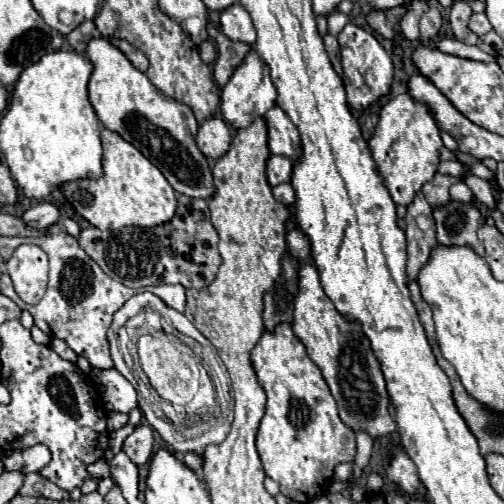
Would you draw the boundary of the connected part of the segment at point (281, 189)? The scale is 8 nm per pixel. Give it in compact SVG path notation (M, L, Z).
M282 183L282 185L276 185L272 189L274 193L274 199L276 201L294 201L294 195L292 195L292 185L290 183Z

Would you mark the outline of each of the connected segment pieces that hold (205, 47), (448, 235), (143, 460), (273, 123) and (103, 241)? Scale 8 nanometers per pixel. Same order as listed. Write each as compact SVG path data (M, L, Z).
M204 41L204 43L200 43L200 57L202 57L202 61L204 63L214 63L214 59L216 59L216 49L214 49L214 45L212 45L212 41Z
M450 201L448 205L434 209L438 243L446 247L466 245L474 249L480 257L484 257L484 247L476 237L480 217L482 215L474 205L462 205L456 201Z
M138 425L134 429L132 435L128 435L128 439L124 441L124 453L140 467L146 465L150 455L152 455L152 447L154 447L154 437L152 437L152 429L148 425Z
M274 105L264 115L266 127L268 127L268 147L272 153L288 155L290 159L296 159L300 155L300 137L294 123L288 119L288 115Z
M178 195L178 209L168 223L156 227L124 227L120 231L100 231L96 227L82 229L80 247L96 259L102 271L126 287L148 287L180 283L186 289L208 287L220 269L218 233L210 223L210 209L204 199Z

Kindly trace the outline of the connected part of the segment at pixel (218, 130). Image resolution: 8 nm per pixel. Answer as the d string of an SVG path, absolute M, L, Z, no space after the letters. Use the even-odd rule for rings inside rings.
M206 119L196 135L198 149L208 157L208 159L218 159L222 157L228 147L230 147L230 131L228 125L222 119Z

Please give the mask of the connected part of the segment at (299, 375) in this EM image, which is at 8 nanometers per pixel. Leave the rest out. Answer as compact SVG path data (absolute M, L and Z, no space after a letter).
M280 323L274 331L264 331L252 349L252 365L268 397L266 413L256 433L256 449L264 473L280 485L286 497L308 503L328 491L338 463L354 461L354 431L340 421L336 401L320 369L312 363L306 347L294 335L292 323Z

